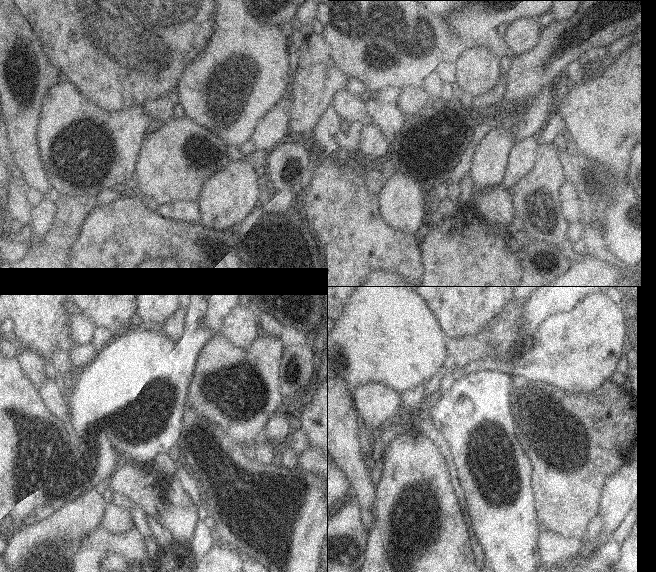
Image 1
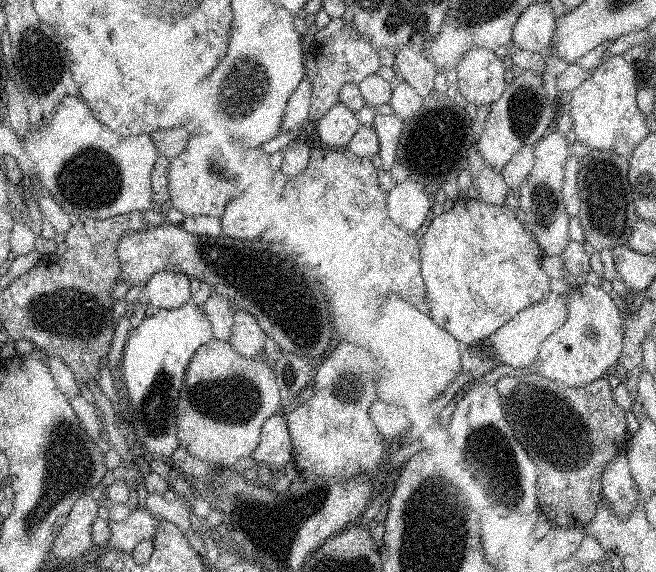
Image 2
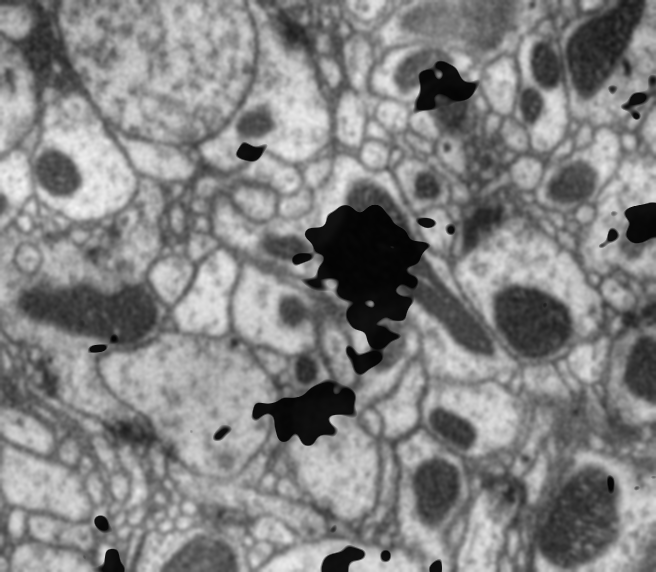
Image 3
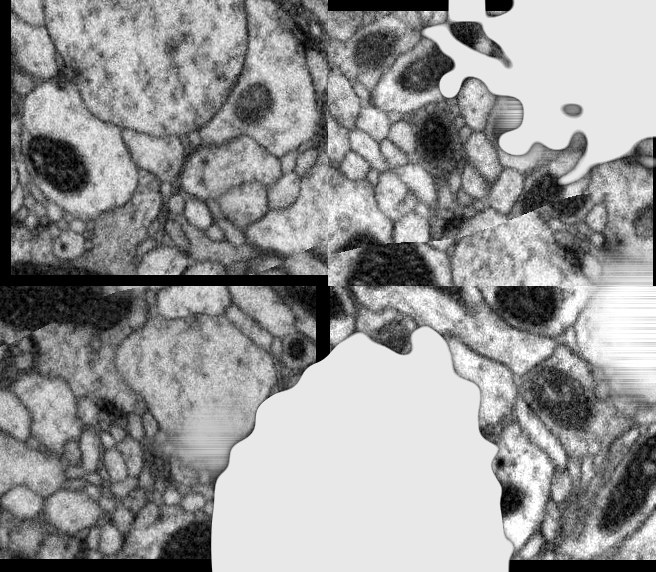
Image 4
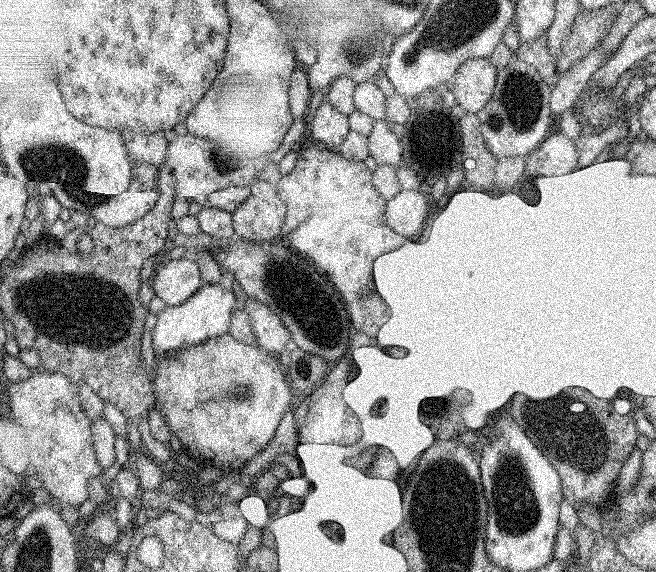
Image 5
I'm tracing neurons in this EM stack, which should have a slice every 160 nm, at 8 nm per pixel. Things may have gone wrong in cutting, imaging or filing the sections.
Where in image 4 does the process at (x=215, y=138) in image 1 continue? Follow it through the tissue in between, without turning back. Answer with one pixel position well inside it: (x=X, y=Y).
(x=209, y=171)

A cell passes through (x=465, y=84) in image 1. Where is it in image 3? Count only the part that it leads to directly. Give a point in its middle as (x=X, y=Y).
(x=499, y=84)

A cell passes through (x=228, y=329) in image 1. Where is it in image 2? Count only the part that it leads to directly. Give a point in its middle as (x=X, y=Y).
(x=247, y=336)

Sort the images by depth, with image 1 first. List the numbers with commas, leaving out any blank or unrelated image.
1, 2, 5, 4, 3

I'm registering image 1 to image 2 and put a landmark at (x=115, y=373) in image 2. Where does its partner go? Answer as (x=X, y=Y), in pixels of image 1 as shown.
(x=96, y=384)

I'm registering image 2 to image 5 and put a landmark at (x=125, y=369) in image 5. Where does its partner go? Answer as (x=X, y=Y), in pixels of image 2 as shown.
(x=115, y=374)

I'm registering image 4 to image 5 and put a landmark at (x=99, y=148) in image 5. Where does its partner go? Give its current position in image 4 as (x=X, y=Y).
(x=112, y=143)

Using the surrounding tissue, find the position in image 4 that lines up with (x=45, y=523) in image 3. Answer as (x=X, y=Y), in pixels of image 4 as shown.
(x=46, y=506)

